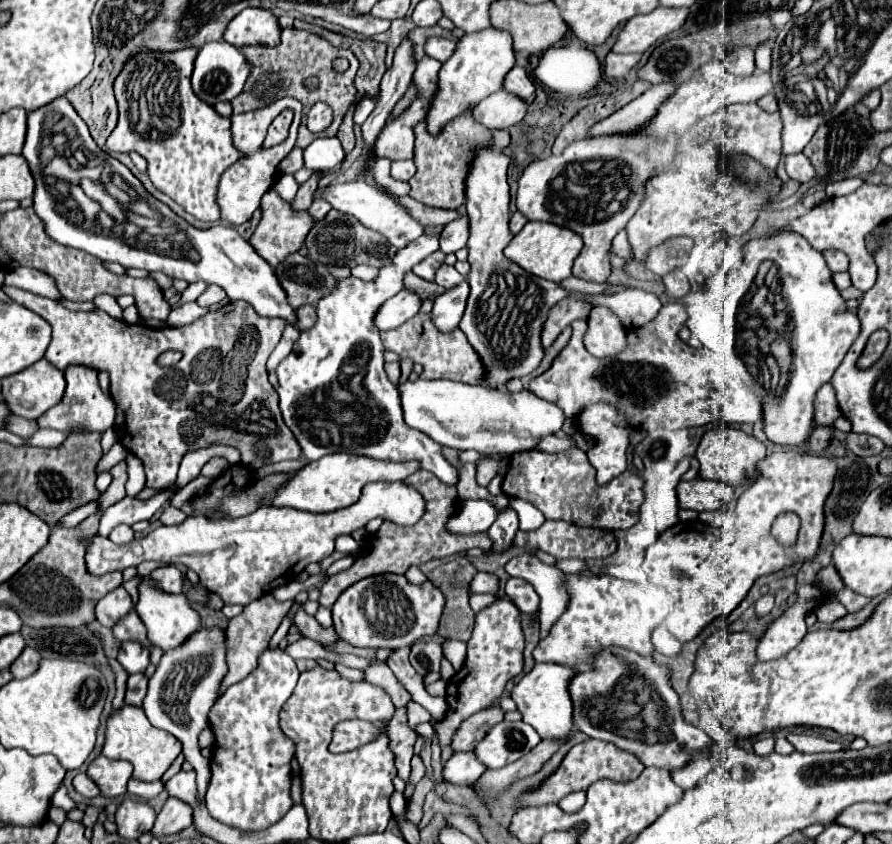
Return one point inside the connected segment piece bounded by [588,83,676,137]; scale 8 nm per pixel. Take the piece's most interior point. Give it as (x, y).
(630, 116)

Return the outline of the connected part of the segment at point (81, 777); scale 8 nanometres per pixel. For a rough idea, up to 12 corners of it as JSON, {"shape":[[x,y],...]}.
{"shape":[[86,773],[74,777],[74,787],[88,799],[100,795]]}

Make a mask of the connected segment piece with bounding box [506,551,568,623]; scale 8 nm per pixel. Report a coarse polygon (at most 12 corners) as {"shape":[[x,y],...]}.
{"shape":[[532,551],[506,563],[510,577],[540,595],[540,623],[552,623],[568,605],[562,571]]}

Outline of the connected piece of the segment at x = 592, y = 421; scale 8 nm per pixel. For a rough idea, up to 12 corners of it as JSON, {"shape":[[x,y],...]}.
{"shape":[[610,403],[574,427],[592,439],[588,461],[604,485],[626,469],[630,425]]}

